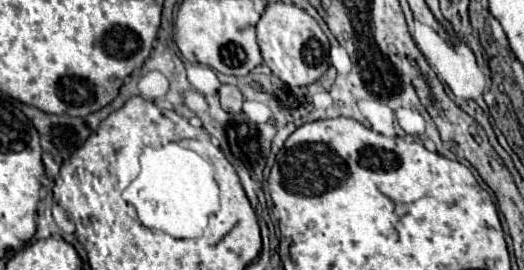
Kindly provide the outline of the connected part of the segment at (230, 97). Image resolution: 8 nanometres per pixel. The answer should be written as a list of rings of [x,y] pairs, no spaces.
[[[222,85],[218,93],[220,93],[220,103],[222,103],[224,111],[228,111],[228,113],[240,113],[242,111],[244,95],[240,93],[238,87],[234,87],[234,85]]]

